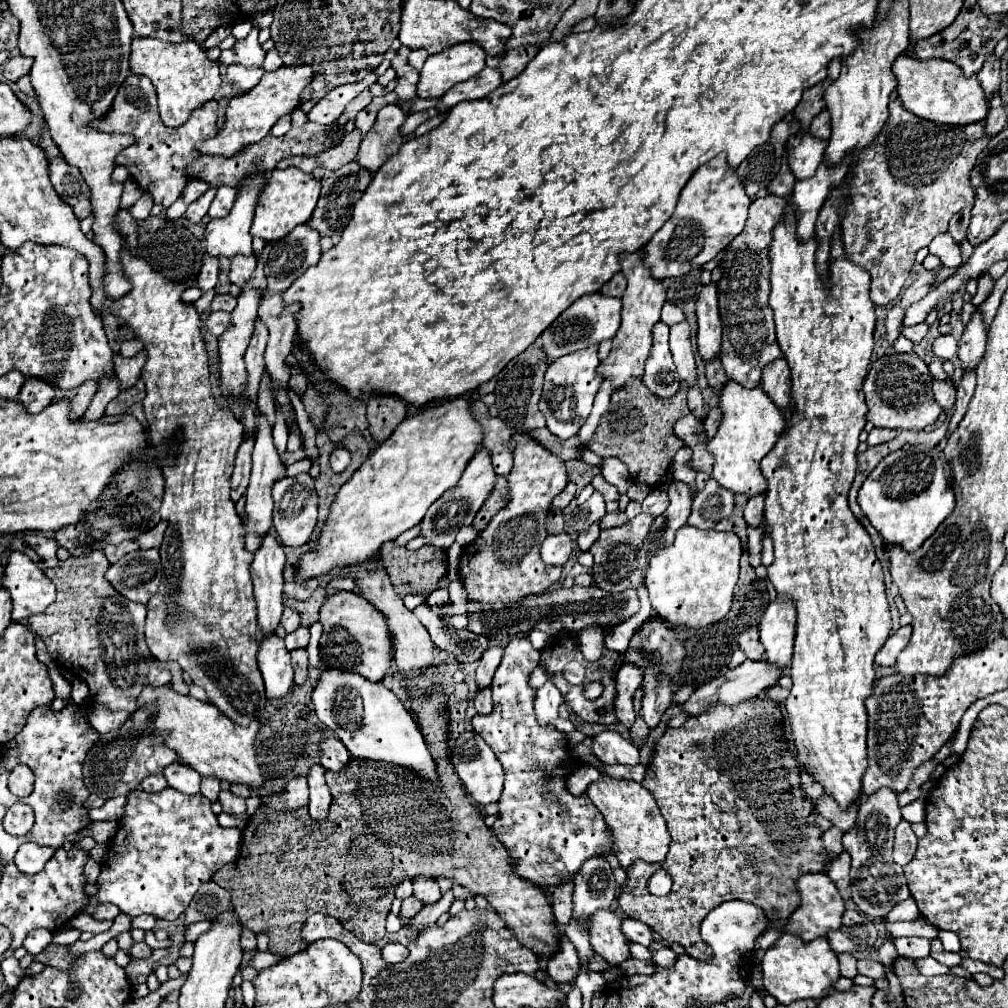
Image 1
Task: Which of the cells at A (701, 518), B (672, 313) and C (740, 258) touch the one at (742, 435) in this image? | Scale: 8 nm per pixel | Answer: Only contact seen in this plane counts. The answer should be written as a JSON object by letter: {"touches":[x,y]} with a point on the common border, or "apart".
{"A":{"touches":[722,485]},"B":"apart","C":{"touches":[743,385]}}

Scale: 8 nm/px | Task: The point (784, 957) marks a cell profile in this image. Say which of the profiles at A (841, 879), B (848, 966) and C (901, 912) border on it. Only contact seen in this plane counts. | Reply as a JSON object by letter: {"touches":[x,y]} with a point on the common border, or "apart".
{"A":"apart","B":{"touches":[838,964]},"C":"apart"}

